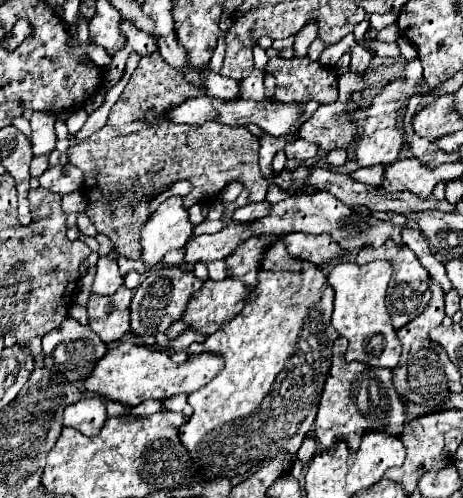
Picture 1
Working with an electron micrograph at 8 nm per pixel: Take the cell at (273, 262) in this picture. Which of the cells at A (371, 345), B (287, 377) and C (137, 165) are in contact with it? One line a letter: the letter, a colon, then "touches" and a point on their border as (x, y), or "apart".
A: apart
B: touches (284, 270)
C: apart

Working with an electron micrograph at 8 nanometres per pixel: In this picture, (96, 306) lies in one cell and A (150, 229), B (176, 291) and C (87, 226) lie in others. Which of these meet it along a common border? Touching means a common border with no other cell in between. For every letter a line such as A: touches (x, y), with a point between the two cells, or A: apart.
A: apart
B: touches (129, 310)
C: apart

